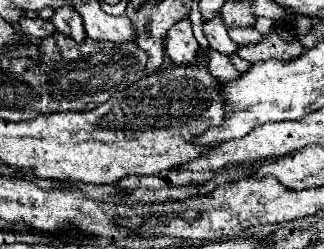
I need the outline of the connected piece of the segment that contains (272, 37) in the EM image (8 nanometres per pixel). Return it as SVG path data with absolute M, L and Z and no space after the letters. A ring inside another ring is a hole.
M270 31L268 35L262 37L260 43L254 45L240 45L238 47L238 57L248 61L248 63L258 63L266 59L292 59L302 53L300 41L284 41L276 31Z

